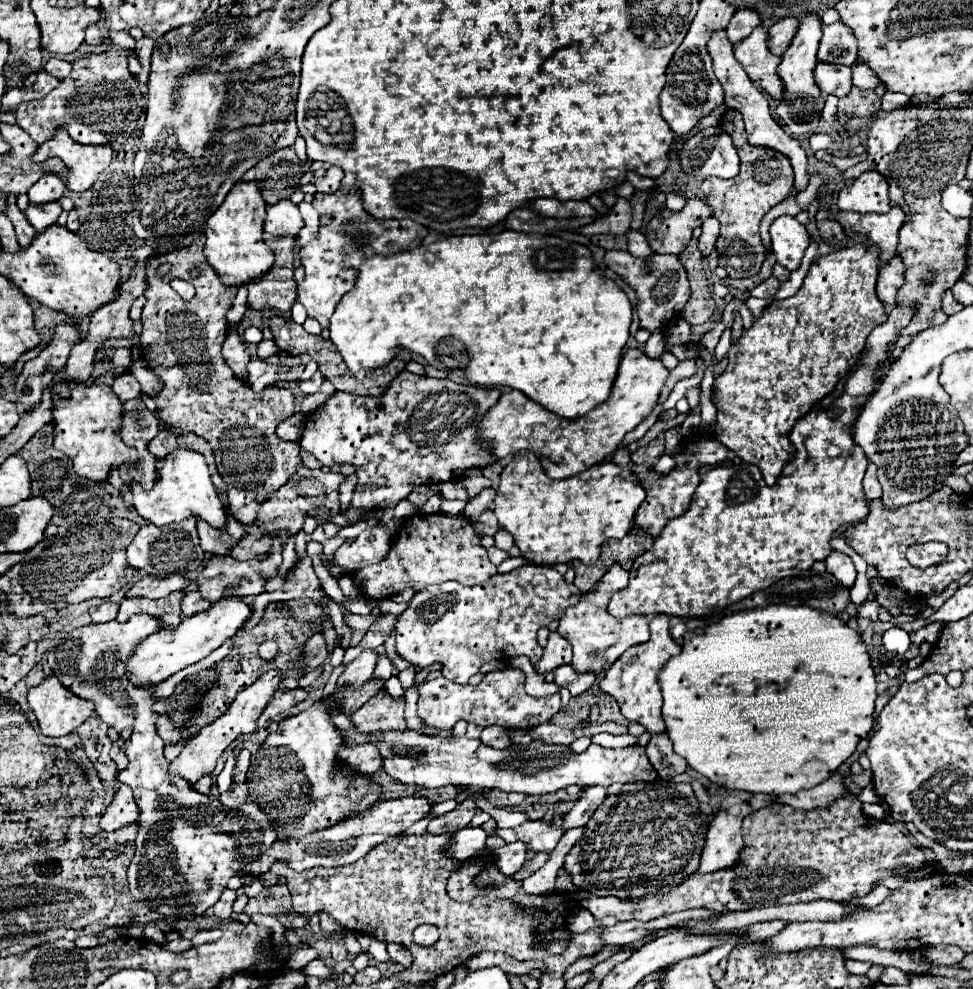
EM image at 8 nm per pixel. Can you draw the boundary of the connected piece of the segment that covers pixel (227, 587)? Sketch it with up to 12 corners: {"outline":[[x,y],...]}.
{"outline":[[281,541],[259,563],[211,557],[197,577],[203,599],[255,597],[281,565]]}

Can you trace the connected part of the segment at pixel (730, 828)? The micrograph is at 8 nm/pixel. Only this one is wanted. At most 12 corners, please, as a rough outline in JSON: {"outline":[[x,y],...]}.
{"outline":[[723,805],[707,831],[699,873],[729,869],[743,845],[741,815],[753,809]]}

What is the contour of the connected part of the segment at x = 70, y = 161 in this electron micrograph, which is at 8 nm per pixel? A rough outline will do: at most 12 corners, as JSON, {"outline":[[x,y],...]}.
{"outline":[[65,129],[39,145],[33,161],[59,157],[67,189],[87,191],[109,167],[113,149],[81,145]]}

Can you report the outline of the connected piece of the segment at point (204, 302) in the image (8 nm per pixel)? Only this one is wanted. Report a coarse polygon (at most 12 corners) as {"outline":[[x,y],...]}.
{"outline":[[201,259],[183,301],[147,269],[143,361],[167,425],[205,437],[243,525],[303,465],[221,355],[223,289]]}

